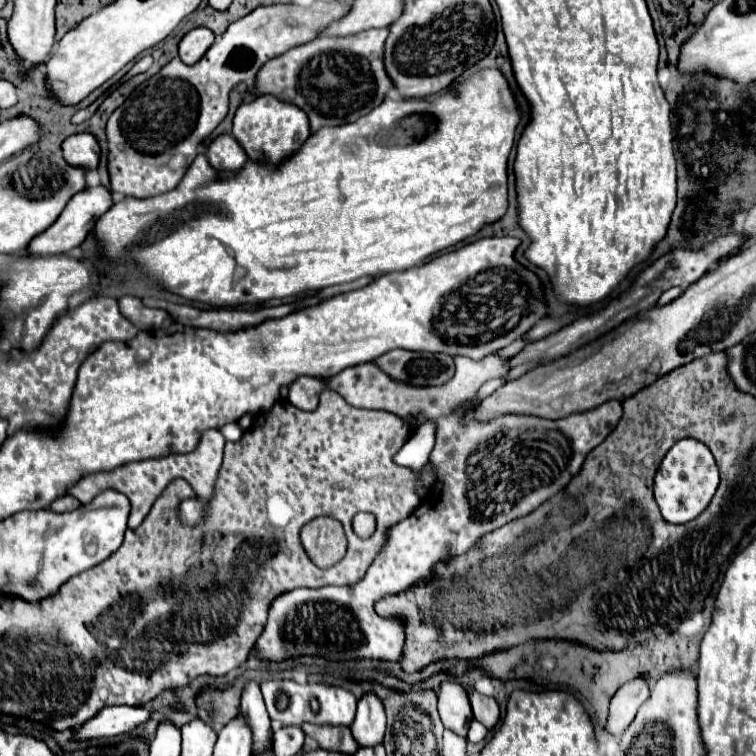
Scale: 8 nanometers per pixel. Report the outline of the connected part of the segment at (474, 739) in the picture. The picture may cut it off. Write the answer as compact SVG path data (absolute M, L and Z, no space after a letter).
M471 721L471 725L469 725L469 735L467 735L467 739L471 741L471 743L479 743L483 737L487 735L487 727L483 725L483 723L479 723L479 721Z

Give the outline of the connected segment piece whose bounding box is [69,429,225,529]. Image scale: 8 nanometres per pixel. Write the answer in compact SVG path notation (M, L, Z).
M205 431L199 447L193 453L187 455L167 455L161 459L145 459L145 461L135 461L129 465L123 465L121 469L113 469L113 471L103 471L103 473L93 473L83 477L73 489L69 489L69 493L73 497L77 497L81 503L89 503L93 497L97 497L101 491L113 489L113 491L121 491L129 497L131 501L131 515L129 515L129 527L135 529L145 515L149 513L155 497L161 495L161 491L177 477L183 477L185 481L189 481L189 485L195 491L194 500L184 500L179 506L179 518L181 522L187 526L195 526L200 524L205 517L205 507L211 503L211 497L215 495L215 477L219 473L221 467L221 459L223 459L223 445L225 445L225 437L221 435L221 431Z

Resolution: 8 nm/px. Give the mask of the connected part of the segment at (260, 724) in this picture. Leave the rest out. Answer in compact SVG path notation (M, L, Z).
M247 681L241 695L241 715L253 729L253 753L263 751L269 745L271 737L271 719L267 715L259 685L255 681Z

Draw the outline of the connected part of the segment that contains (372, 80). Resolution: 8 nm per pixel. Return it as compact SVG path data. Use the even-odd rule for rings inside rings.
M369 29L359 35L351 35L351 37L321 37L315 41L309 41L307 45L289 49L287 53L267 61L257 73L259 95L271 93L281 101L289 101L301 107L309 115L311 131L317 131L323 125L351 123L367 115L371 109L375 109L385 99L387 91L393 89L393 81L391 77L387 77L387 71L383 65L387 33L389 29Z

